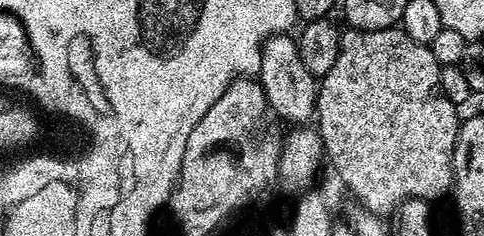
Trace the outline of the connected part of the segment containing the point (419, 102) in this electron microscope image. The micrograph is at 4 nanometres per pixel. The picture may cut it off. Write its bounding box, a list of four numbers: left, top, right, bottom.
[315,27,462,217]

